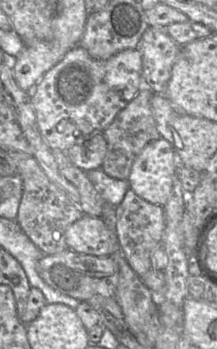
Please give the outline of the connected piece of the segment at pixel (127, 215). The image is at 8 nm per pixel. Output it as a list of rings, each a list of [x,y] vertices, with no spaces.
[[[129,188],[116,207],[116,226],[119,250],[134,272],[142,277],[151,269],[150,256],[152,251],[162,245],[162,235],[165,228],[163,207],[147,202]]]

